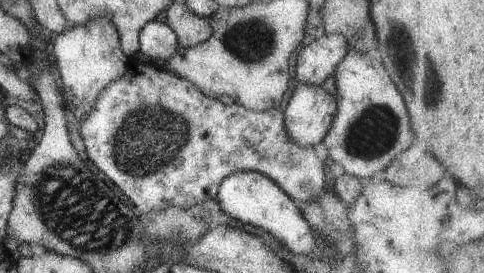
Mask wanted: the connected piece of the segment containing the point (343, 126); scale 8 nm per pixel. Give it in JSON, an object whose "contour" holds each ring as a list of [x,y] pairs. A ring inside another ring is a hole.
{"contour":[[[348,49],[333,70],[336,110],[322,142],[336,171],[358,177],[364,182],[412,144],[410,120],[404,100],[379,61]]]}

